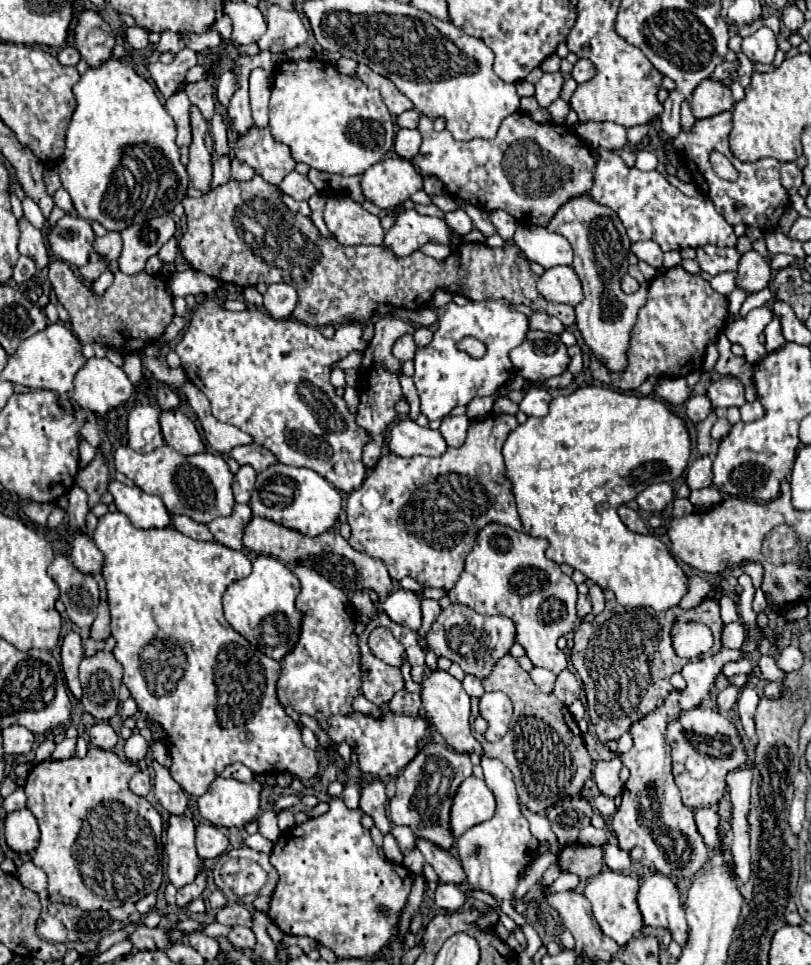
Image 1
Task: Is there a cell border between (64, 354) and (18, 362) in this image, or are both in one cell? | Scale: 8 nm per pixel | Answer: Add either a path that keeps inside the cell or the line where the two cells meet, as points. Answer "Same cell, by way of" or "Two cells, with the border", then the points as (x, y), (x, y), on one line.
Same cell, by way of (41, 351)

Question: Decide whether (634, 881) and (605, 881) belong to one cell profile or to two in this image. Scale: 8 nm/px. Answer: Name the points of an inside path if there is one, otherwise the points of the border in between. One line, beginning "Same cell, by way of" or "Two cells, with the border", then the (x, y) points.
Same cell, by way of (619, 880)

